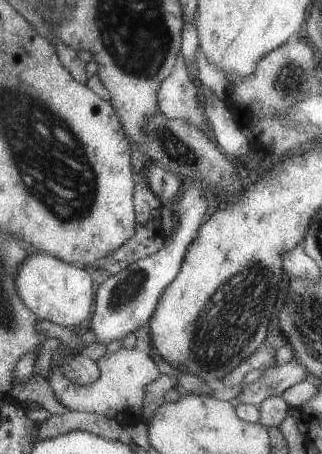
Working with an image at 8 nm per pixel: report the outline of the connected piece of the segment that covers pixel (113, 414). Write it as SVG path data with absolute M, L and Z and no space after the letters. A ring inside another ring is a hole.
M138 344L134 348L124 348L120 346L118 352L106 352L100 360L100 370L102 376L96 384L92 386L76 386L64 372L60 366L52 366L50 372L50 382L52 388L56 392L56 396L72 410L72 412L86 412L86 414L102 414L102 416L110 416L112 420L122 422L124 426L132 426L140 420L144 420L144 386L148 386L150 382L154 382L160 372L156 368L156 364L152 362L150 354Z

